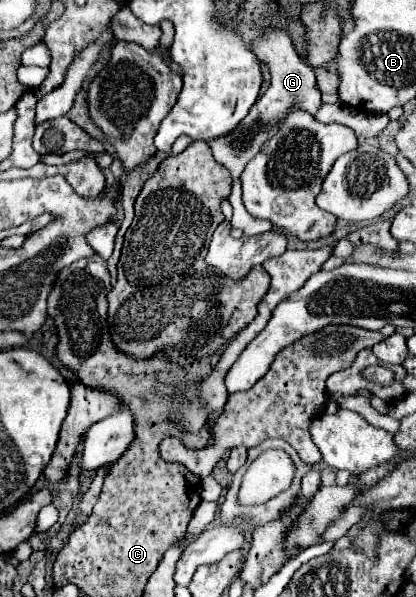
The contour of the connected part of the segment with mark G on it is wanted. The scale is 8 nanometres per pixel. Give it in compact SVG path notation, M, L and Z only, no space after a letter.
M276 28L276 30L266 30L264 36L258 36L254 40L254 52L258 56L258 60L262 64L268 66L270 74L272 74L272 84L270 88L262 94L262 98L258 98L258 102L252 106L252 110L248 112L248 116L240 122L240 126L232 132L232 134L226 134L222 138L216 138L210 144L212 152L214 152L214 158L222 164L222 166L228 166L230 174L232 174L232 194L230 194L230 204L234 208L234 216L232 216L232 226L234 228L242 228L244 230L244 236L256 236L256 234L262 234L262 232L268 232L272 230L272 222L268 220L258 220L258 218L252 218L244 204L242 204L242 186L240 186L240 174L242 170L246 168L246 164L260 152L262 144L266 140L270 140L274 136L274 132L278 130L278 124L282 122L282 118L288 114L290 106L298 106L310 114L316 114L316 110L322 106L322 100L320 100L320 92L316 90L316 76L314 76L314 68L308 68L296 54L294 46L292 46L292 40L290 36L286 34L286 30L282 28Z

